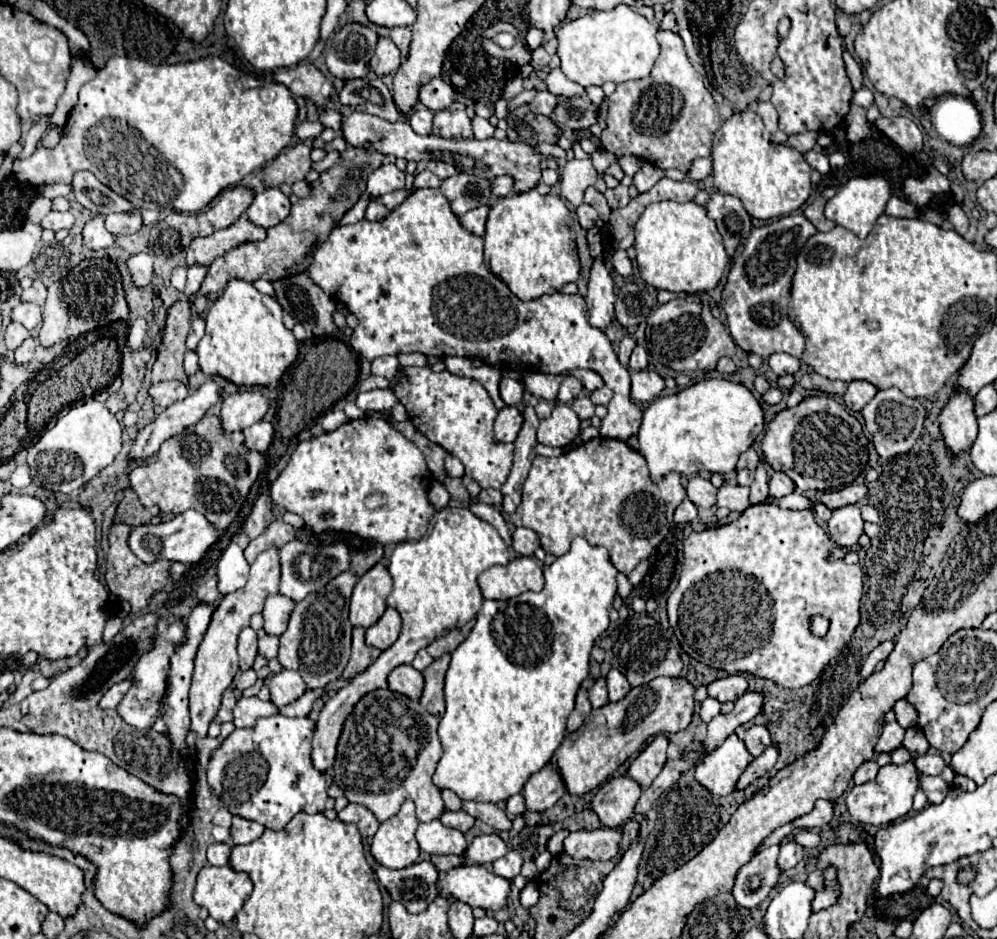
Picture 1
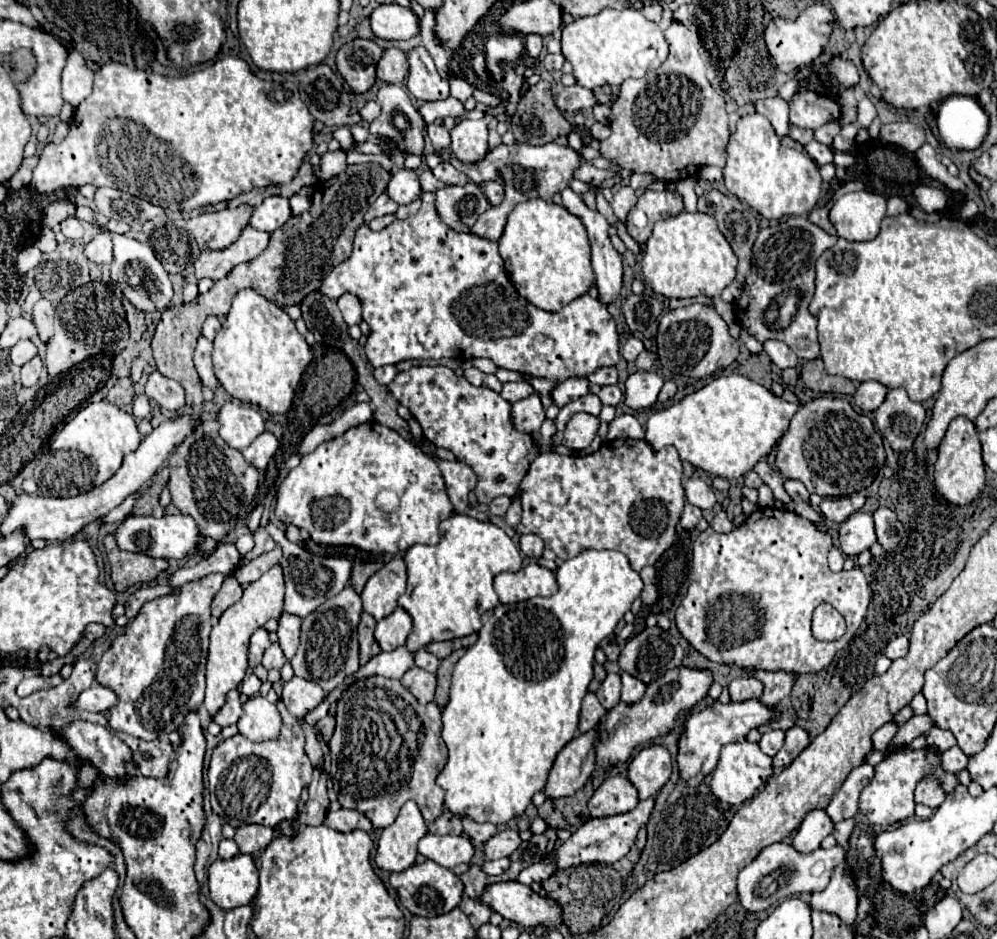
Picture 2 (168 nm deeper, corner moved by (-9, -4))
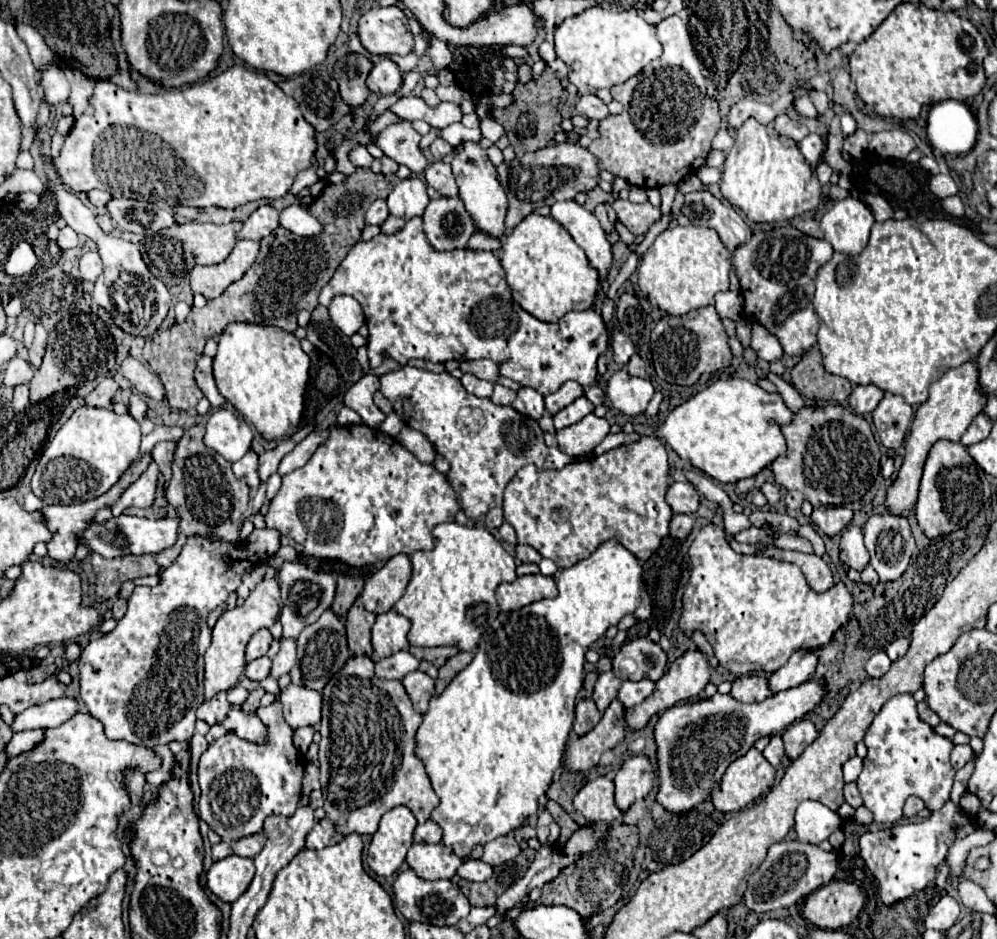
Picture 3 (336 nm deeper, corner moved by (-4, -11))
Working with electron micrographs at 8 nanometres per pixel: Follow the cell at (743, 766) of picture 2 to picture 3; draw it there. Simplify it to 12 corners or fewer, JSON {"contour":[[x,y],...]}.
{"contour":[[750,748],[712,790],[720,812],[738,812],[772,786],[768,760]]}

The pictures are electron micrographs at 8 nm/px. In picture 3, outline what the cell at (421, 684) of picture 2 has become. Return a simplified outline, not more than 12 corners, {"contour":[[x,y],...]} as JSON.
{"contour":[[416,670],[402,684],[414,710],[426,714],[434,680]]}

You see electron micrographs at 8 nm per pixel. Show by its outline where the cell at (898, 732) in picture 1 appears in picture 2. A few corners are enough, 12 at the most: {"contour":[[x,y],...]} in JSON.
{"contour":[[927,713],[913,717],[897,731],[889,747],[907,745],[933,727]]}

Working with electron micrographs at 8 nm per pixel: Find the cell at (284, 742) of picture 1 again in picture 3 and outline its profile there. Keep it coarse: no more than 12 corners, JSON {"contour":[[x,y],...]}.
{"contour":[[280,702],[258,708],[268,744],[228,732],[198,764],[224,840],[292,816],[306,758]]}

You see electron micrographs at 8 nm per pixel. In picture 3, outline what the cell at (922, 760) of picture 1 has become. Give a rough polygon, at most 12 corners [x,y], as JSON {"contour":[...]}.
{"contour":[[954,746],[950,754],[954,770],[960,770],[970,758],[972,748]]}

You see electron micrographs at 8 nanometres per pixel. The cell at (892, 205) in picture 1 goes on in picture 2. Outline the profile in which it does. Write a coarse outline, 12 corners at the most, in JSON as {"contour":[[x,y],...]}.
{"contour":[[901,197],[887,199],[887,215],[901,215],[909,207]]}

